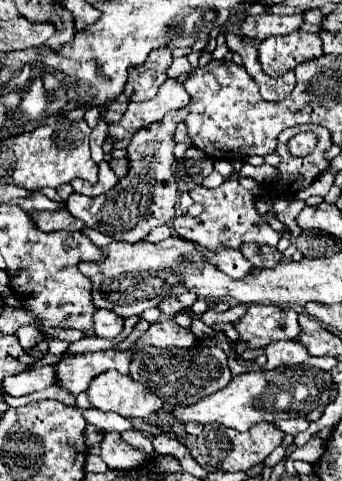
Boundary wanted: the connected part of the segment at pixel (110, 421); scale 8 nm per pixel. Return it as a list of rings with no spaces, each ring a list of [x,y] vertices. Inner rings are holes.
[[[89,408],[89,410],[81,410],[81,412],[89,424],[97,426],[103,432],[119,432],[121,434],[121,432],[133,428],[133,424],[127,418],[123,418],[115,412],[101,412],[97,408]]]

